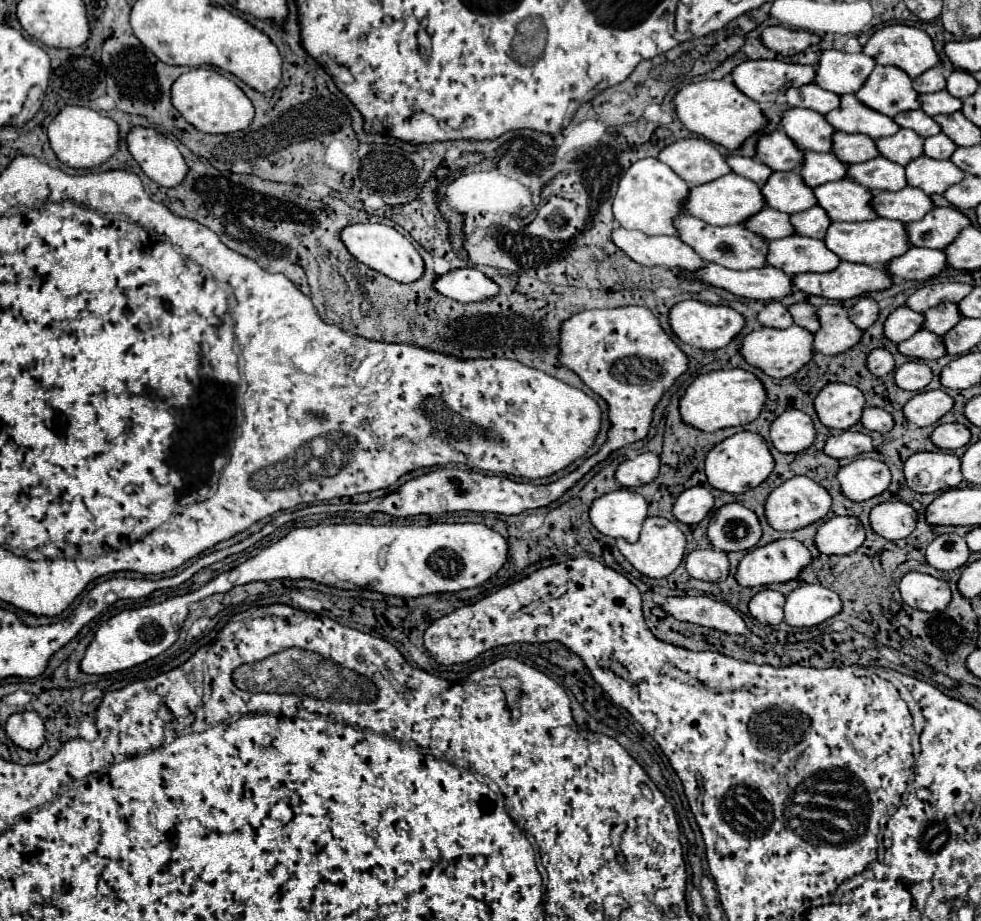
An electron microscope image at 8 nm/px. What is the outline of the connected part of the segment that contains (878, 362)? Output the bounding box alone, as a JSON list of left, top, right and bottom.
[868,348,894,376]

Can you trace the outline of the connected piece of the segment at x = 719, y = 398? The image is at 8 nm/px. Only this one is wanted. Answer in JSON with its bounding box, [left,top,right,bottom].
[680,368,766,432]

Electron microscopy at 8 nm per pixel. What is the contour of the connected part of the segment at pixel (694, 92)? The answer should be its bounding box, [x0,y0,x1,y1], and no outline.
[674,78,766,150]

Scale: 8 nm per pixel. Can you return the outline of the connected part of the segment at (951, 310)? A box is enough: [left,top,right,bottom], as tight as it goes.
[924,302,962,336]

